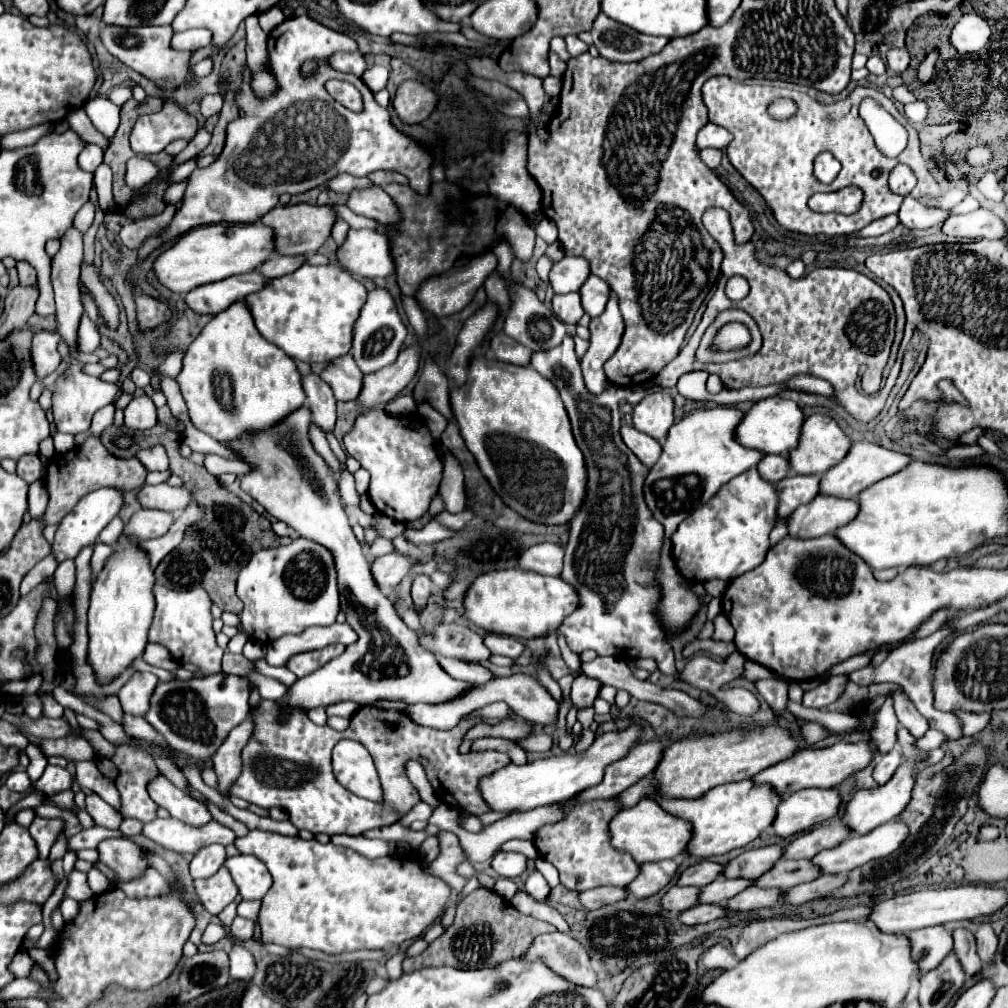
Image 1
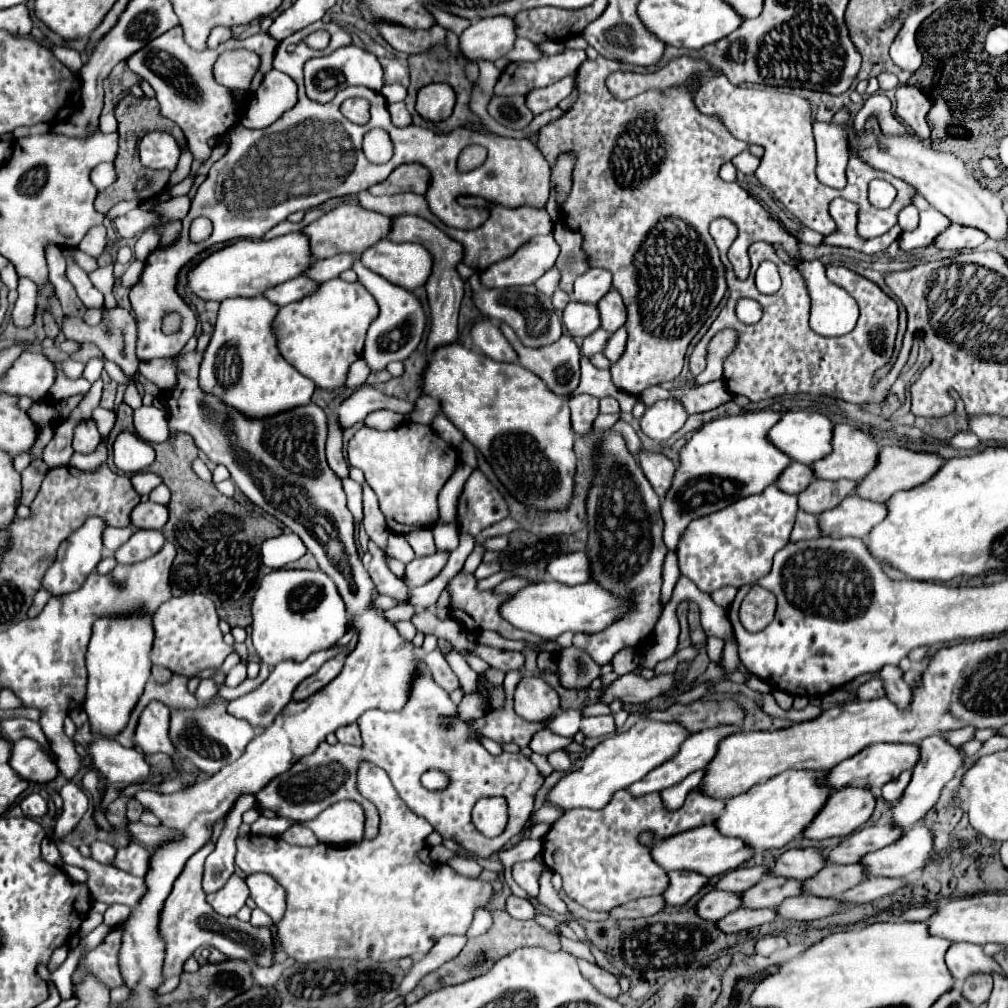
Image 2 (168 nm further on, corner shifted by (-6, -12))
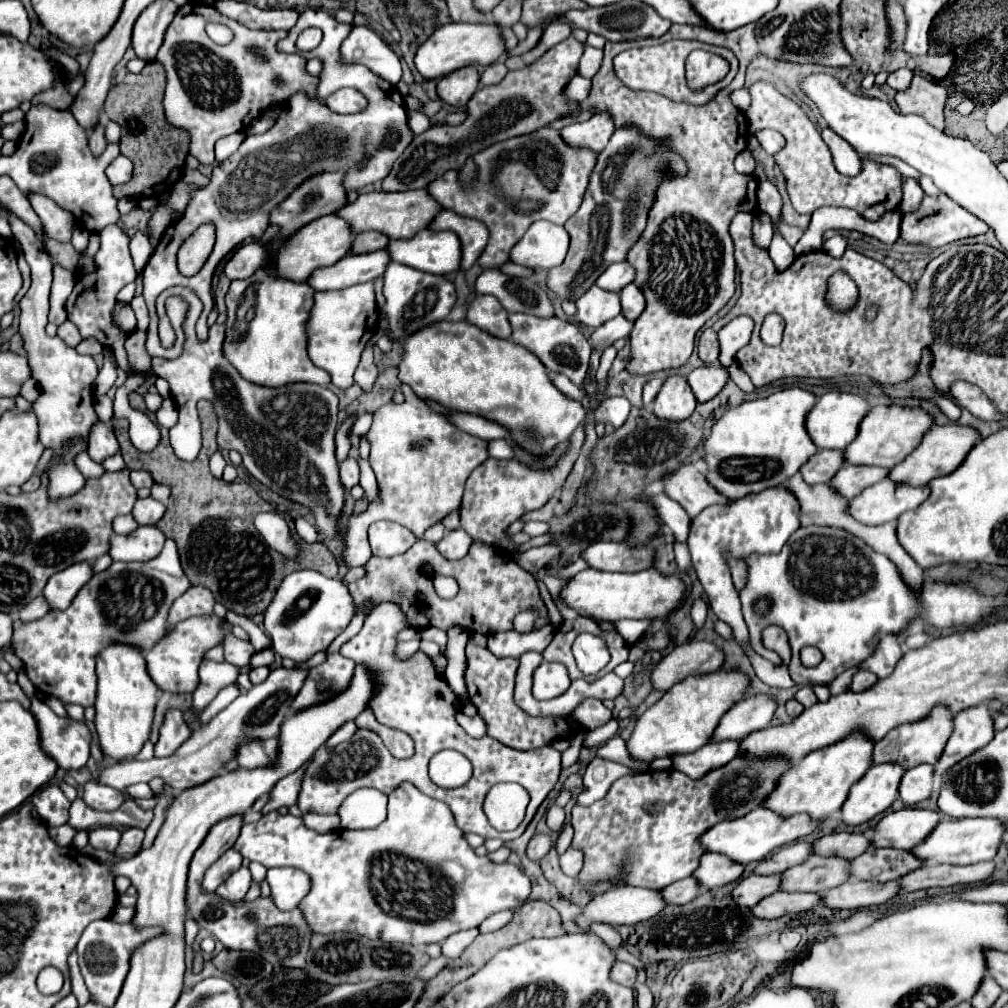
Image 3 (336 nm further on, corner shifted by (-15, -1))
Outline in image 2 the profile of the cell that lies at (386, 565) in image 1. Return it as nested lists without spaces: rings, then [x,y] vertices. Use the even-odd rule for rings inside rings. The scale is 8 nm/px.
[[[436,552],[426,558],[414,558],[410,564],[406,564],[406,574],[404,574],[404,584],[408,588],[418,588],[426,582],[430,582],[434,576],[440,574],[448,560],[446,552]]]

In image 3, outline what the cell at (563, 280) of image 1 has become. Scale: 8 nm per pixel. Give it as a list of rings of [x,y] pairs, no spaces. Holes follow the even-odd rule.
[[[621,261],[621,263],[609,265],[605,273],[597,279],[597,285],[607,291],[621,291],[633,279],[635,279],[635,267],[631,267],[627,261]]]

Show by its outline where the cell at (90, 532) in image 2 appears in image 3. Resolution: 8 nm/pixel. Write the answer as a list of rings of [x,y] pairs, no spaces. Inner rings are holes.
[[[77,563],[77,565],[67,567],[65,571],[55,573],[43,589],[43,597],[49,609],[57,609],[57,611],[67,609],[71,601],[75,599],[77,591],[89,579],[91,579],[91,563]]]

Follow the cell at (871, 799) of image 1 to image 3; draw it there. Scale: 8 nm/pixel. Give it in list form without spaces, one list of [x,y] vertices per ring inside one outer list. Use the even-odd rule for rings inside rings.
[[[987,705],[959,711],[959,715],[955,715],[953,735],[947,741],[947,747],[935,765],[937,767],[935,773],[941,775],[949,767],[953,767],[959,759],[965,759],[967,755],[979,751],[993,739],[993,735],[995,727],[993,727],[991,709]]]

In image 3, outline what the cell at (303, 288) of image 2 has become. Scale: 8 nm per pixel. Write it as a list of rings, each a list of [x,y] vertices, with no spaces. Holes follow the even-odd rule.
[[[379,249],[373,253],[365,253],[365,255],[347,255],[339,263],[315,271],[307,279],[307,283],[315,291],[345,289],[345,287],[367,283],[367,281],[381,277],[389,261],[391,257],[387,255],[387,249]]]

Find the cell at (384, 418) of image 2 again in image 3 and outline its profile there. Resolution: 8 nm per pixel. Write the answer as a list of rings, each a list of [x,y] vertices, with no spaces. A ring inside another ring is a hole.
[[[361,415],[361,417],[357,417],[355,423],[351,425],[351,435],[359,435],[359,437],[363,437],[363,435],[369,431],[371,421],[373,421],[373,415]]]

